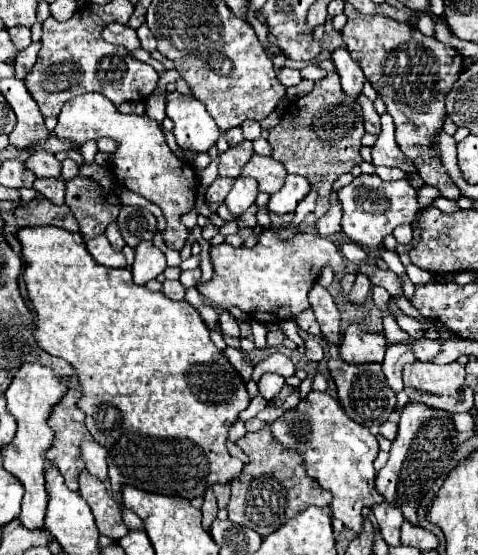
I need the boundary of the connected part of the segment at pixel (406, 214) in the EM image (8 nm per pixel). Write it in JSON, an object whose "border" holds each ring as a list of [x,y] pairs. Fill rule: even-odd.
{"border":[[[361,174],[351,184],[339,190],[343,204],[341,230],[357,244],[367,248],[379,248],[383,238],[389,236],[397,226],[411,224],[420,209],[416,190],[407,179],[383,182],[377,174]]]}

